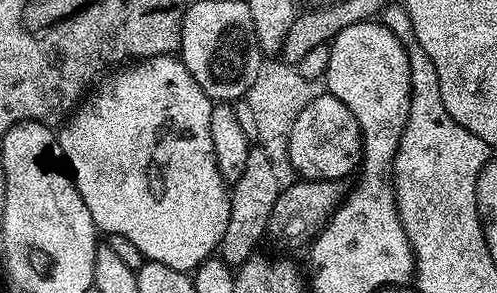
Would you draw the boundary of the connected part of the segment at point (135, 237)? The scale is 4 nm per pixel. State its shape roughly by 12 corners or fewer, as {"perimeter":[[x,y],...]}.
{"perimeter":[[120,69],[59,153],[97,231],[195,271],[230,224],[213,99]]}

